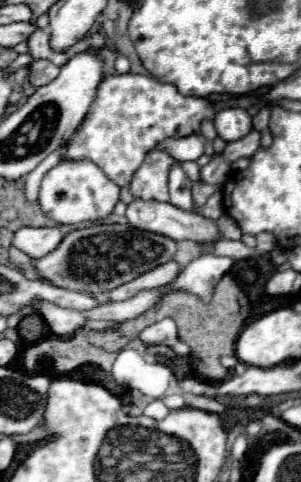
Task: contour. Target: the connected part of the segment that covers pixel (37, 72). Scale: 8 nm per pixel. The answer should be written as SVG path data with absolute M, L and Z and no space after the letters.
M47 59L33 61L29 69L31 69L31 71L29 71L29 81L31 81L31 85L35 85L35 87L41 87L41 85L51 83L51 81L57 77L57 73L59 73L59 67L55 67L53 63L49 63Z

